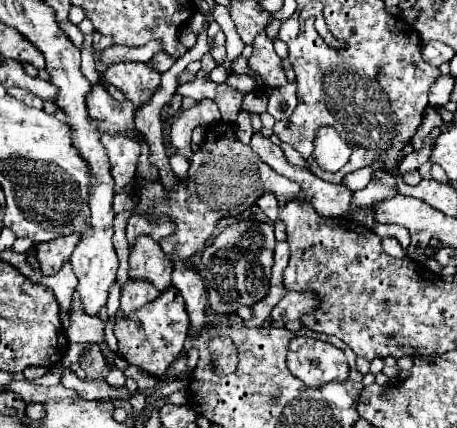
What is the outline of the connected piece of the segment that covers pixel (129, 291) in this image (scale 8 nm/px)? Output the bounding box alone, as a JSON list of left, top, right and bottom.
[120,279,160,311]

